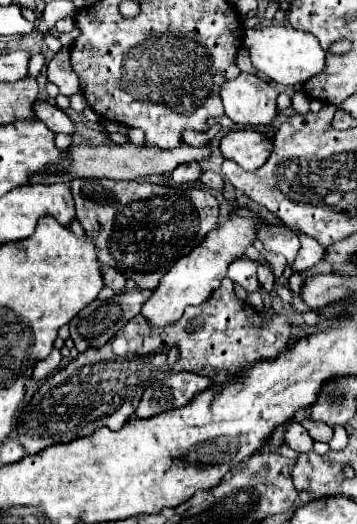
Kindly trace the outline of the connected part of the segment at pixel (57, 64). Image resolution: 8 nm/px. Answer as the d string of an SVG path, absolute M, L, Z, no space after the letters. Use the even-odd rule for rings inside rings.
M63 47L61 53L57 53L49 65L47 65L47 77L51 83L55 83L59 87L61 95L73 95L79 91L79 79L75 75L75 71L71 69L69 63L69 49Z

